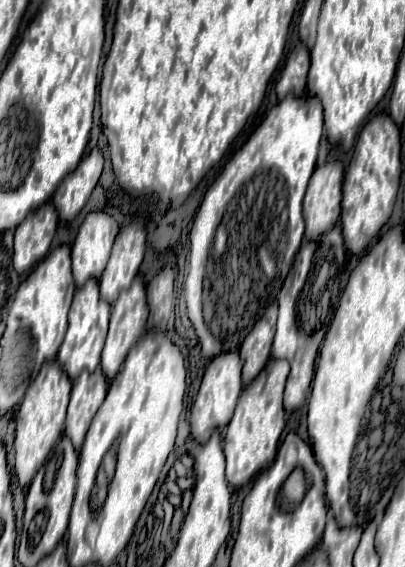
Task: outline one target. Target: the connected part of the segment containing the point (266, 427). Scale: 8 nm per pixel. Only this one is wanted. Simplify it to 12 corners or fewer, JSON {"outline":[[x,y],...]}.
{"outline":[[270,359],[224,433],[226,481],[276,459],[288,361]]}

